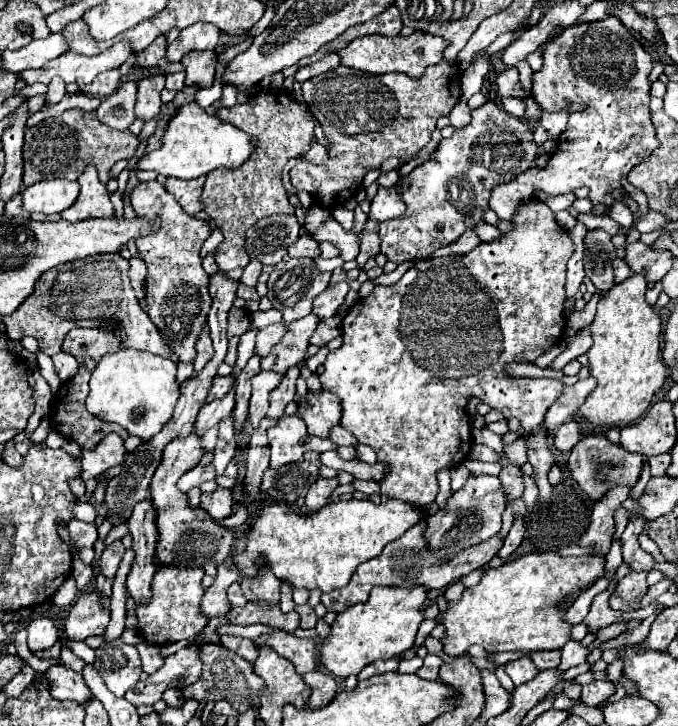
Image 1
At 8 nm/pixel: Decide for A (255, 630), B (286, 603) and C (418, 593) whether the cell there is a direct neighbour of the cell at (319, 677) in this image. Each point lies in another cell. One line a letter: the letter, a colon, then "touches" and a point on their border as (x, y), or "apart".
A: apart
B: apart
C: touches (330, 673)

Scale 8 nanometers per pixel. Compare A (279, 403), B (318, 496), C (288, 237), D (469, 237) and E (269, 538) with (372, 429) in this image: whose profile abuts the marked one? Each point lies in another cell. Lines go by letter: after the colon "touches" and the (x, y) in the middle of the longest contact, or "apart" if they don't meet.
A: apart
B: apart
C: apart
D: touches (454, 254)
E: touches (405, 501)

